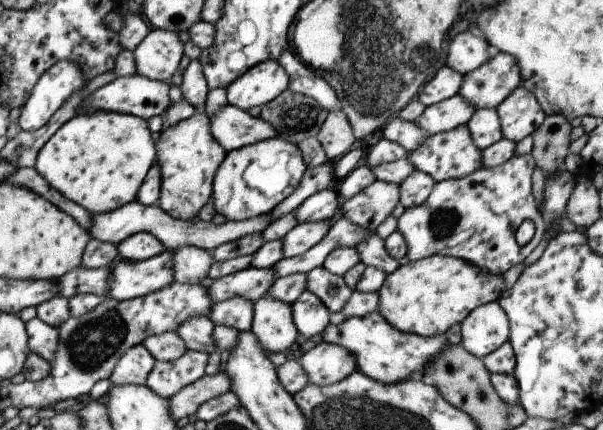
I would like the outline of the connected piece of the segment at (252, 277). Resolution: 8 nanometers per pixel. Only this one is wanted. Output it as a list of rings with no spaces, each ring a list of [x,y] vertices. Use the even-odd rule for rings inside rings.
[[[245,268],[213,280],[207,288],[207,296],[211,302],[220,302],[234,297],[240,297],[252,304],[262,298],[267,288],[273,284],[273,274],[269,268]]]

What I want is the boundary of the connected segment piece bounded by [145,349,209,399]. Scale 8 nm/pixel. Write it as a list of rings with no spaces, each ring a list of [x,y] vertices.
[[[186,349],[175,361],[155,361],[147,374],[145,386],[159,398],[169,399],[181,388],[204,376],[208,357],[205,352]]]

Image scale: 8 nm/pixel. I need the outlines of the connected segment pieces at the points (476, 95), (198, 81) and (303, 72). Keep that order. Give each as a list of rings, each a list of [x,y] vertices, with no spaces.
[[[493,51],[487,62],[461,76],[457,94],[474,109],[495,109],[520,86],[519,68],[509,54]]]
[[[197,59],[189,61],[179,87],[182,99],[193,107],[193,114],[175,122],[175,126],[161,130],[154,137],[154,164],[159,166],[160,178],[156,205],[171,218],[185,221],[198,215],[201,206],[210,200],[215,172],[226,153],[209,132],[209,121],[205,113],[207,82]]]
[[[289,48],[281,52],[277,63],[287,74],[287,86],[290,92],[313,98],[317,106],[323,108],[325,112],[341,111],[341,102],[337,100],[335,90],[319,74],[314,74],[308,67],[300,64]]]

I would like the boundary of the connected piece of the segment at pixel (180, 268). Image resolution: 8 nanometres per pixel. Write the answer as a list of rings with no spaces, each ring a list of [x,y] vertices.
[[[179,246],[171,250],[171,272],[176,282],[197,284],[207,277],[207,270],[213,264],[211,251],[194,248],[193,246]]]

